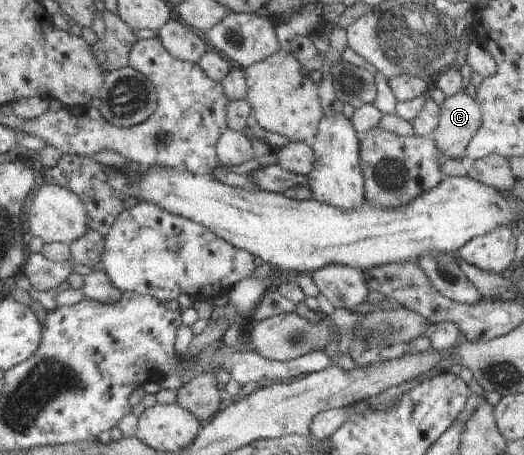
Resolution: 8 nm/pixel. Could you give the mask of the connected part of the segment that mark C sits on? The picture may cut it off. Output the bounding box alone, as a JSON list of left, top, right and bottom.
[430,91,481,160]

